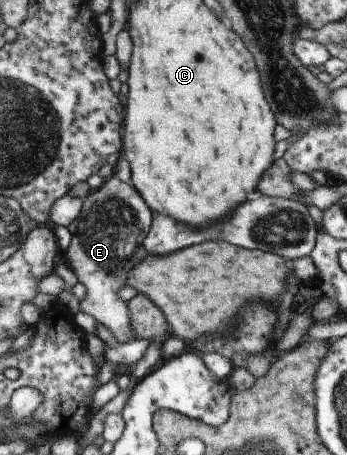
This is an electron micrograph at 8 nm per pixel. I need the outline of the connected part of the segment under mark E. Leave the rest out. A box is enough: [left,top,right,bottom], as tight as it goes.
[65,175,153,344]

